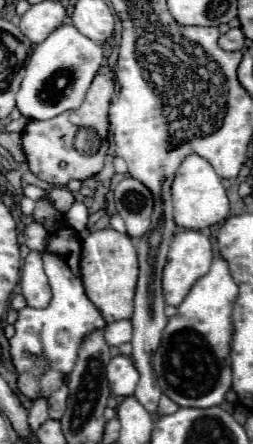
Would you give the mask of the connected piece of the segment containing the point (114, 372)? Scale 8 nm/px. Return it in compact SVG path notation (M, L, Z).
M114 356L108 364L108 384L110 392L116 396L132 396L138 384L138 372L130 356Z

